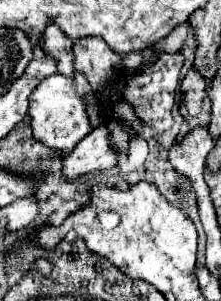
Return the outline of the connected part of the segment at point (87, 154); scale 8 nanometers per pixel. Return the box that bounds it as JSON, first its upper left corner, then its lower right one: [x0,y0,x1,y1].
[62,125,118,181]

